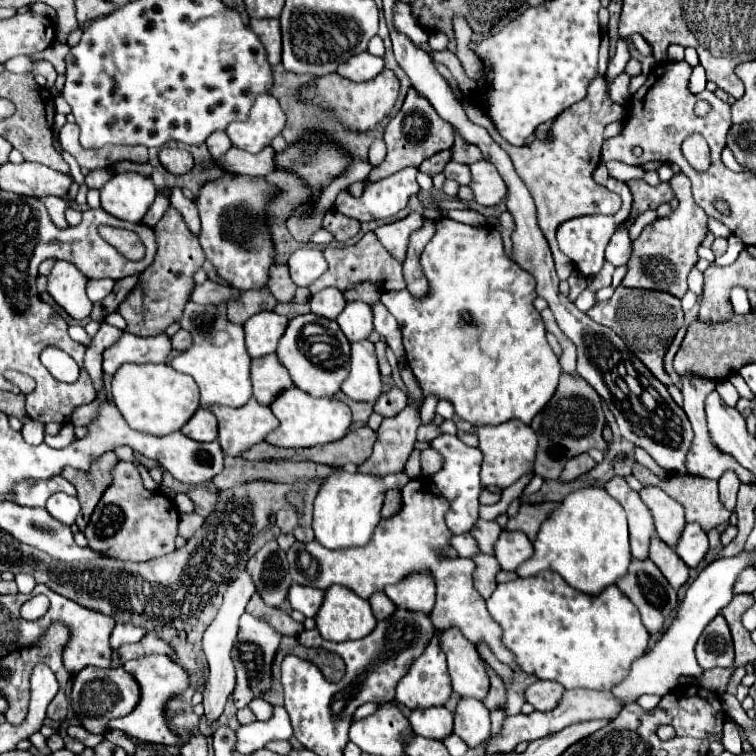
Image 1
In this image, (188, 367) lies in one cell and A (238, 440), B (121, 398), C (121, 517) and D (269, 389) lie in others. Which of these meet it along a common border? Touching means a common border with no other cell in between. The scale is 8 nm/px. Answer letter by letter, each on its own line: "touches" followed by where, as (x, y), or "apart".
A: touches (229, 405)
B: touches (192, 379)
C: apart
D: touches (250, 378)

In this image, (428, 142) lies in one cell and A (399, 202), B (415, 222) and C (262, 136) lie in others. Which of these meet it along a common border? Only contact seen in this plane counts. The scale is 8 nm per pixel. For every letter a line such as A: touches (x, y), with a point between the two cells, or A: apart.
A: touches (395, 173)
B: apart
C: apart

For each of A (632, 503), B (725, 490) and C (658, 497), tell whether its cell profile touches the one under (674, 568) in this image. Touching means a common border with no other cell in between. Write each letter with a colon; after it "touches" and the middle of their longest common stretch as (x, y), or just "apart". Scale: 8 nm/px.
A: touches (649, 545)
B: apart
C: touches (664, 541)

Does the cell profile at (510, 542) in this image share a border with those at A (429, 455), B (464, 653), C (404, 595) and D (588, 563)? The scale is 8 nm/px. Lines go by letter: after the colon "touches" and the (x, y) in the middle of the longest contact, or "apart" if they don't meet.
A: apart
B: apart
C: apart
D: touches (529, 557)

